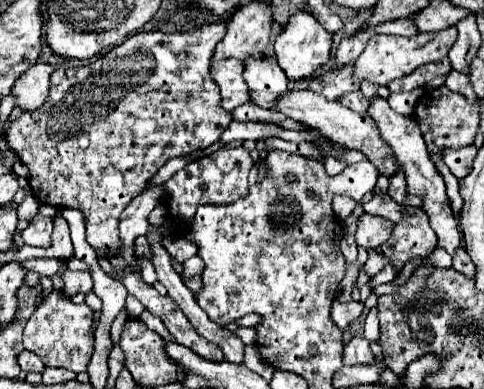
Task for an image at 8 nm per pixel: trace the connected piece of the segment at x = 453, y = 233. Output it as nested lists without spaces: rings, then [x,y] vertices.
[[[381,96],[371,98],[367,114],[371,114],[371,120],[375,120],[375,126],[379,128],[379,134],[383,136],[383,140],[387,140],[387,144],[391,144],[395,158],[399,160],[399,164],[405,170],[405,178],[407,178],[407,192],[411,192],[413,196],[423,200],[423,210],[429,216],[431,228],[435,230],[439,242],[437,246],[447,250],[451,256],[455,256],[459,244],[461,244],[461,230],[459,230],[459,220],[451,210],[447,192],[445,192],[445,182],[443,176],[439,174],[439,170],[435,168],[435,164],[429,160],[427,156],[427,146],[423,144],[423,136],[419,132],[419,124],[415,124],[413,116],[405,116],[405,114],[397,114],[389,108],[387,100]]]

